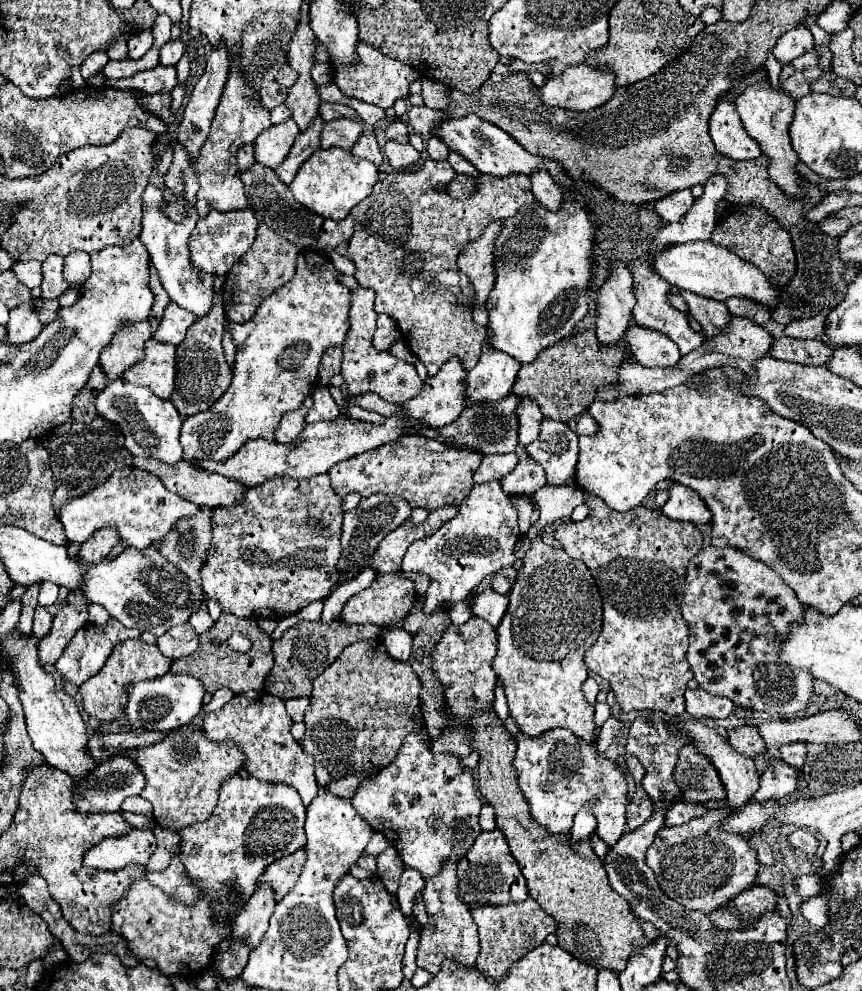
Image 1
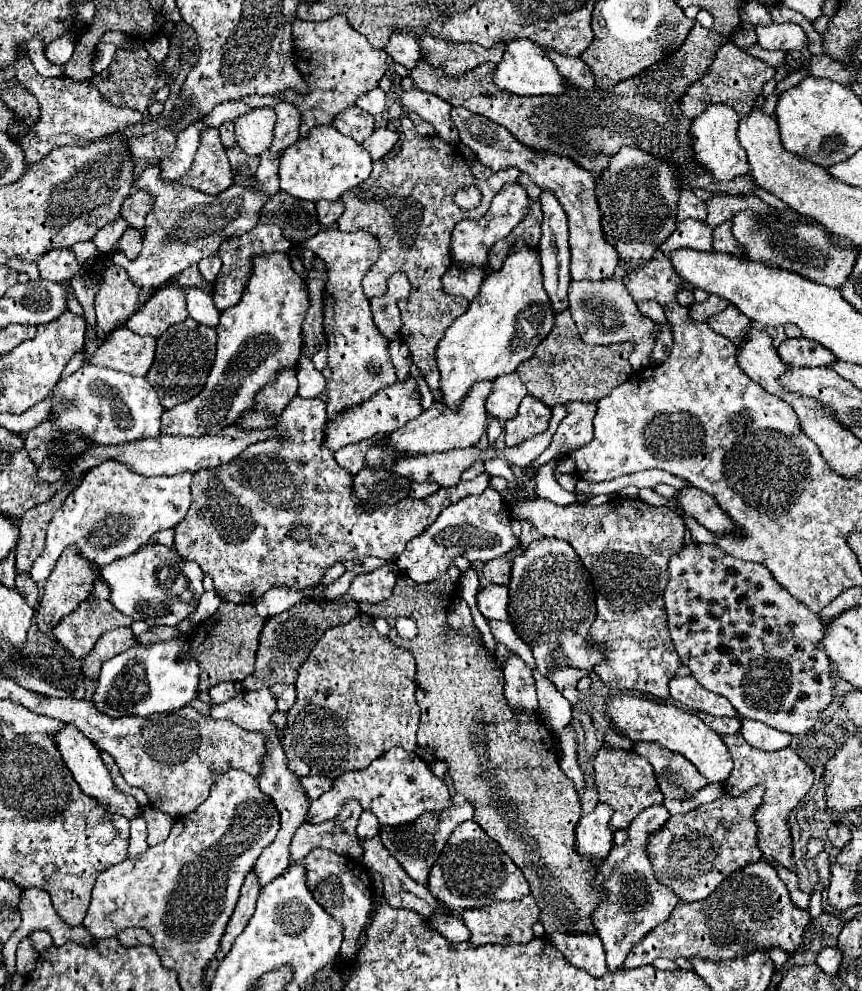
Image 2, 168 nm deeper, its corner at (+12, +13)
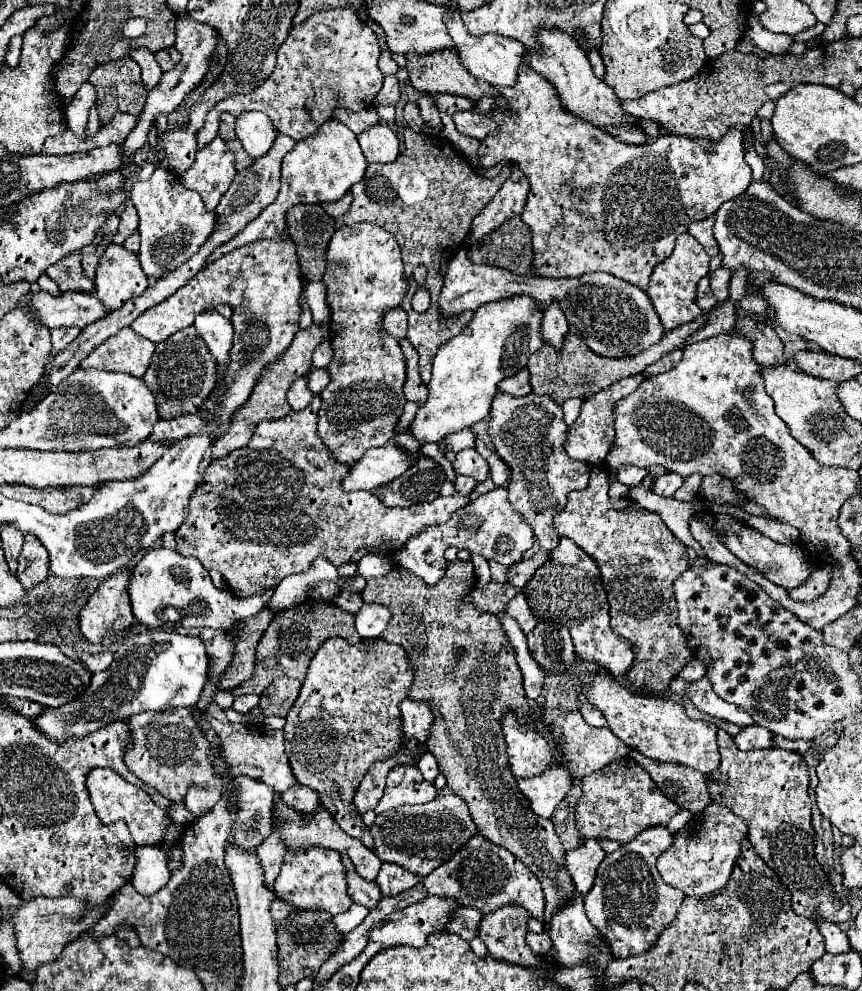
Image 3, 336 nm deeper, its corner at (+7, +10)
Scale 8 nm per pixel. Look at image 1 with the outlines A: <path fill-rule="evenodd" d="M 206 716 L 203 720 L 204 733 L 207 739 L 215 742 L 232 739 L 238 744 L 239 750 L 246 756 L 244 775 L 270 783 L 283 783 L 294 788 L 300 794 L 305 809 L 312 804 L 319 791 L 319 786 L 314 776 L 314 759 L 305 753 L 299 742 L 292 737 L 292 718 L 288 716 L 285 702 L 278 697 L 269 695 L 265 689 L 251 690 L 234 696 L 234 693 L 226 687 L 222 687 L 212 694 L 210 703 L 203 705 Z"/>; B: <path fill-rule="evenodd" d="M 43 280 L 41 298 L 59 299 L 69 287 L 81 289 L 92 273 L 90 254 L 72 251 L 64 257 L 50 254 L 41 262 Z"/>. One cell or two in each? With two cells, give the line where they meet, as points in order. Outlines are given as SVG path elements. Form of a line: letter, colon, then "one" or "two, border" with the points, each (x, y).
A: two, border (235, 696), (219, 709), (213, 709), (206, 714)
B: two, border (64, 258), (62, 274), (70, 286)

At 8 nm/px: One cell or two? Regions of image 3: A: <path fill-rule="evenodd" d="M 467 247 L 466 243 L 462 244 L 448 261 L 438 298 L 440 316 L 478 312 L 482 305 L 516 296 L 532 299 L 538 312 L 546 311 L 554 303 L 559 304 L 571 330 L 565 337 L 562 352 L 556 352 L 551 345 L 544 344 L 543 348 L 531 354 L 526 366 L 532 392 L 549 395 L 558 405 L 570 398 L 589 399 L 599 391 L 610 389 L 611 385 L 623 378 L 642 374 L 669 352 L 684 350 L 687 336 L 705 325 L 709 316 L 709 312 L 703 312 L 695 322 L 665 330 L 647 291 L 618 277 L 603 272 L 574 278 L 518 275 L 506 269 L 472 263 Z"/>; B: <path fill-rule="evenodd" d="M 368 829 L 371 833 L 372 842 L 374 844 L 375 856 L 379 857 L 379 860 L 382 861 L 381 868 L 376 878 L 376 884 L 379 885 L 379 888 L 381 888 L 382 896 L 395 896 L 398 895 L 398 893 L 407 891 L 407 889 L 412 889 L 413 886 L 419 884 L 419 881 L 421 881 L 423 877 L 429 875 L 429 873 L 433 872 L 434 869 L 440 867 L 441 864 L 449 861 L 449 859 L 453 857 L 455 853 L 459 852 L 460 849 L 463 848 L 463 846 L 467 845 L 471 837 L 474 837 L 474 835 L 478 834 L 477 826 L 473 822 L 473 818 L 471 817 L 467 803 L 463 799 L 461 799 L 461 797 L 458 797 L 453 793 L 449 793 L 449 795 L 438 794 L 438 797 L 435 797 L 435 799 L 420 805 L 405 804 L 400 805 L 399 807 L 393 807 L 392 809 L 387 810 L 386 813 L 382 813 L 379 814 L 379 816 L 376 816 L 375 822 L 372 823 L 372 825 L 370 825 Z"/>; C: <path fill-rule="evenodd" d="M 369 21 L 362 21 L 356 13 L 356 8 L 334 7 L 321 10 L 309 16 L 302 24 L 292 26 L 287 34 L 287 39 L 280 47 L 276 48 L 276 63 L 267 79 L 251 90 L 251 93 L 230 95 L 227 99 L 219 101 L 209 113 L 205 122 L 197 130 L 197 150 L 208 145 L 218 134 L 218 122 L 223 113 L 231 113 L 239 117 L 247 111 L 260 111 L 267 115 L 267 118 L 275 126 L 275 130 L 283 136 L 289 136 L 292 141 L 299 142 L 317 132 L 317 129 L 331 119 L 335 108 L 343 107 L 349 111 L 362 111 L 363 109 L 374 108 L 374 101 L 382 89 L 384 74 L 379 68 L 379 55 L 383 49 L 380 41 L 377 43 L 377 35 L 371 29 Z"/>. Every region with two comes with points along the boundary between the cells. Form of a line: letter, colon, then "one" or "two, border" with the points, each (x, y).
A: two, border (666, 330), (648, 348), (630, 357), (621, 358), (600, 356), (571, 331)
B: two, border (382, 862), (400, 864), (421, 878)
C: one

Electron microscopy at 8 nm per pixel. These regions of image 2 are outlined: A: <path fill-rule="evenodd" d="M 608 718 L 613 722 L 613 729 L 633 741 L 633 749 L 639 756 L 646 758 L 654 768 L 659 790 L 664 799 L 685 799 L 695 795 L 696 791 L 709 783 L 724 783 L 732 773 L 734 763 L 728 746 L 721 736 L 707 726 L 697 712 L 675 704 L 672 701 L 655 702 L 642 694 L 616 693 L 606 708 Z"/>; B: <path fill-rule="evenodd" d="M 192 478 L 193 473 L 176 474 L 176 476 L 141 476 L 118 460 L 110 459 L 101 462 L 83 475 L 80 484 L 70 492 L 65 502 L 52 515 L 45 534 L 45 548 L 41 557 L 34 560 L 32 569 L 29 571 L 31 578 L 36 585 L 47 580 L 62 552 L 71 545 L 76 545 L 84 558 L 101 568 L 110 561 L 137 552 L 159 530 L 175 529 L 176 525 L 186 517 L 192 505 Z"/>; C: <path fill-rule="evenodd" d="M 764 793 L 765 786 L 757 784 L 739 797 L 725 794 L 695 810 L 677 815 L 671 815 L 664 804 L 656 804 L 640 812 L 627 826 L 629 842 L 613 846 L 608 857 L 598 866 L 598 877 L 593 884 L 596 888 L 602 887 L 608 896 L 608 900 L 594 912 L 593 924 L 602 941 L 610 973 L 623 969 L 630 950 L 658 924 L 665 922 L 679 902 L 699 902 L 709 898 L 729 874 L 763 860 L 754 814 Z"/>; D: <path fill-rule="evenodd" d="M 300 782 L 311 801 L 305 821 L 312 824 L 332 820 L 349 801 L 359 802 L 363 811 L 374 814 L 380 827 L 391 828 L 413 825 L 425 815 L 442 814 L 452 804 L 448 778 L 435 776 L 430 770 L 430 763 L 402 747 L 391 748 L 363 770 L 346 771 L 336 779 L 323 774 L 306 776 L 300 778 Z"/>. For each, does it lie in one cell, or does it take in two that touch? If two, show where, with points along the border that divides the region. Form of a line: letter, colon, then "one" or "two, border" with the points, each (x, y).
A: two, border (633, 743), (638, 740), (657, 741), (661, 745), (681, 753), (708, 783)
B: one
C: two, border (671, 815), (646, 838), (644, 851), (655, 877), (679, 901)
D: two, border (334, 779), (333, 784), (326, 791), (311, 801)

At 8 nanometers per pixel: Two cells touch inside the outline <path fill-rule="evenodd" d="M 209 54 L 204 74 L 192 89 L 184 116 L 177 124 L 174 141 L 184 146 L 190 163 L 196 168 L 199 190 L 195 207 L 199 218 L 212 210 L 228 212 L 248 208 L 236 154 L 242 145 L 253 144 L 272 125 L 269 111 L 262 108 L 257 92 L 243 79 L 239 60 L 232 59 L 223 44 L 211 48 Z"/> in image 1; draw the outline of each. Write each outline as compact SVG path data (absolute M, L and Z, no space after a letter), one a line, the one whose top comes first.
M220 44L217 48L211 48L209 54L204 74L200 77L199 81L197 81L194 89L192 89L190 99L188 99L188 105L186 105L186 109L184 109L184 116L181 122L177 124L176 139L174 141L184 146L186 153L188 153L188 159L190 159L190 163L192 164L198 159L203 143L208 137L210 126L215 117L215 111L218 108L231 67L232 58L229 56L228 50L223 44Z
M232 59L228 80L212 120L210 131L194 168L199 180L199 190L195 199L195 207L199 218L206 217L212 210L228 212L248 208L244 184L240 180L236 154L245 144L253 144L258 135L272 125L270 113L262 108L257 92L243 79L239 69L239 60Z

